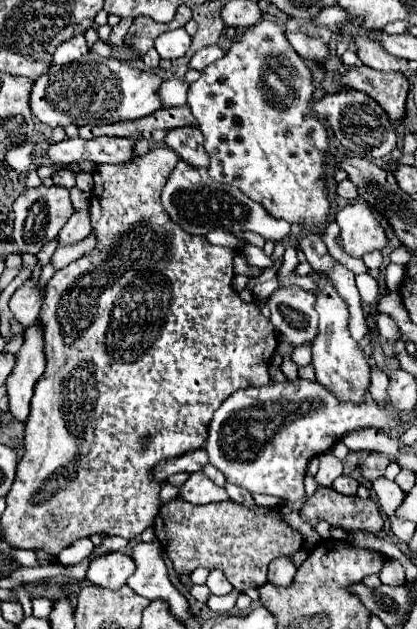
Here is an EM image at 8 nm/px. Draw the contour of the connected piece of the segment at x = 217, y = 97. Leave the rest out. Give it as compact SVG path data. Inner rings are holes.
M261 19L231 43L225 57L201 71L201 77L189 85L187 105L205 137L205 151L209 155L207 173L211 179L239 189L277 219L285 219L307 231L321 231L331 211L325 171L329 133L321 119L309 115L313 91L313 73L293 45L289 45L285 31L277 23Z

